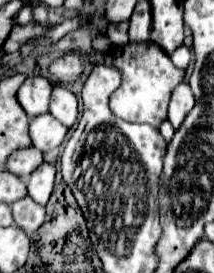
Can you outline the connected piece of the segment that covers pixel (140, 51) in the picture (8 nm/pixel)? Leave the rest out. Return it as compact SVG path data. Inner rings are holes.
M87 26L75 32L69 32L65 38L61 38L55 48L57 50L65 50L63 42L81 42L81 48L85 50L85 54L89 56L89 60L93 60L95 64L109 64L117 66L123 72L123 82L121 86L111 94L111 110L115 112L115 116L123 118L123 120L131 120L131 122L147 122L151 126L159 126L165 118L167 118L167 106L171 100L171 92L173 88L185 80L185 72L179 70L167 56L167 52L163 52L163 48L159 48L157 44L151 42L143 42L143 44L125 44L125 46L117 46L107 54L99 54L91 50L91 40L93 36L99 34L95 26Z

